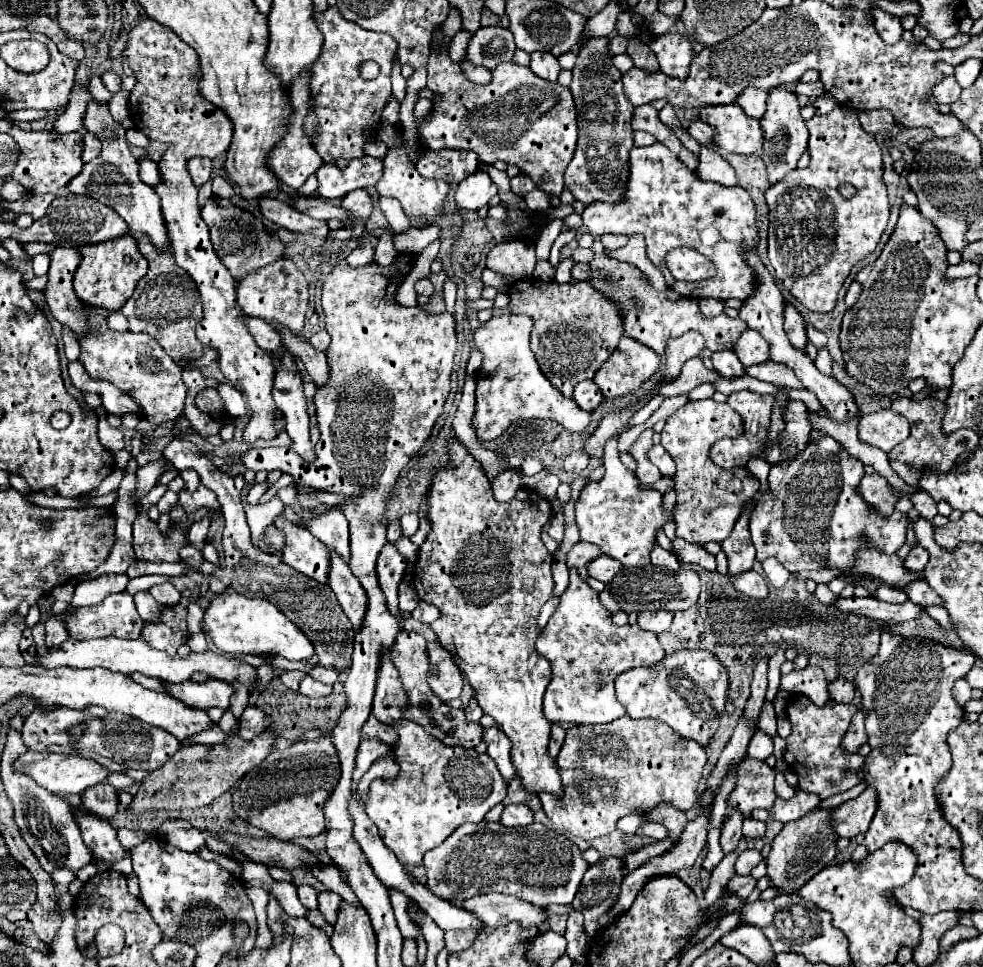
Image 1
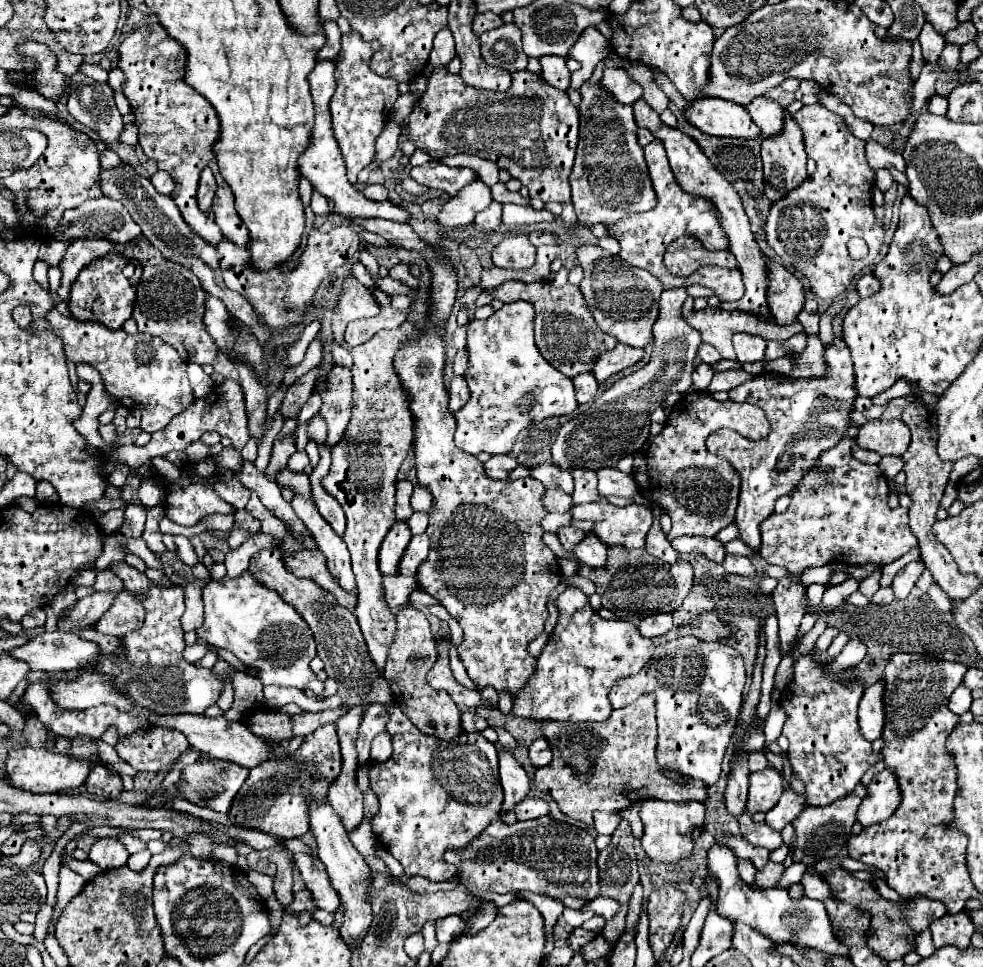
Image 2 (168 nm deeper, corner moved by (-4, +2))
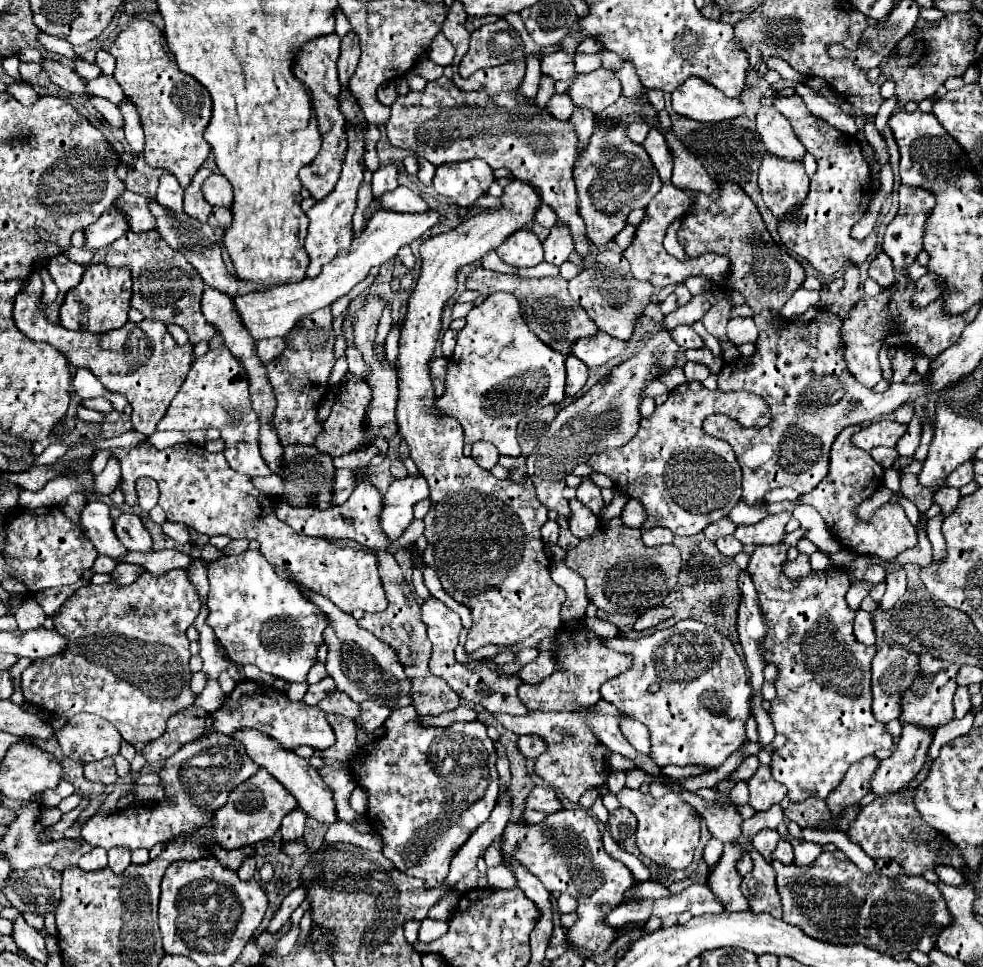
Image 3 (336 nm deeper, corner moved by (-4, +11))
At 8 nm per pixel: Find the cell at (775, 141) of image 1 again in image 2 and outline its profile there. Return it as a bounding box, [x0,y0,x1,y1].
[761,109,807,201]

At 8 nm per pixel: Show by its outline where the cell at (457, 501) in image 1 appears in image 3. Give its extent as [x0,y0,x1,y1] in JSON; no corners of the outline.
[397,180,565,652]

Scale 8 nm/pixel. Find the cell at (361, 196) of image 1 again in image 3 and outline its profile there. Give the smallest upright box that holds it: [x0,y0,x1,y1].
[373,162,399,200]

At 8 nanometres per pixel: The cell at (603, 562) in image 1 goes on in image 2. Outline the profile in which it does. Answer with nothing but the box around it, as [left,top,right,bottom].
[575,531,607,569]

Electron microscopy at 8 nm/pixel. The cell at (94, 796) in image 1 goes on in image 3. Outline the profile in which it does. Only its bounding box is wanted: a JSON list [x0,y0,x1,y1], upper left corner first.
[85,758,117,784]

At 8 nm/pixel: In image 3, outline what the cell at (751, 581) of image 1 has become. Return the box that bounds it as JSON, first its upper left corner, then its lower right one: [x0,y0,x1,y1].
[715,536,743,558]

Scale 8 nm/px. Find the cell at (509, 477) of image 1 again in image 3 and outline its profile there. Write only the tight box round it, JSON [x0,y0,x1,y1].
[471,440,499,470]

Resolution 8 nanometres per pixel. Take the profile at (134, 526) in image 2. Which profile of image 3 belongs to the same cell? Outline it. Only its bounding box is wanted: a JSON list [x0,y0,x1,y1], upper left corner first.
[115,514,151,550]

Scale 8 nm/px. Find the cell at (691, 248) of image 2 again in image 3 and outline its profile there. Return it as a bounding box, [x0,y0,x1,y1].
[679,180,805,314]

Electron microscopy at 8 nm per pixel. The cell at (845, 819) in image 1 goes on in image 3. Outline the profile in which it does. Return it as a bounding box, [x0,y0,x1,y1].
[871,722,935,794]

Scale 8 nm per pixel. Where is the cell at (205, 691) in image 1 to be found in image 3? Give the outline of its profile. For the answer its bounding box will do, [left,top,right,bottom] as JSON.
[21,568,201,746]

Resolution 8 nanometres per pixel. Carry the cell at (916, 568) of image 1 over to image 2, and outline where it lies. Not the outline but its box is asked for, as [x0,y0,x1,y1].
[891,559,925,599]

